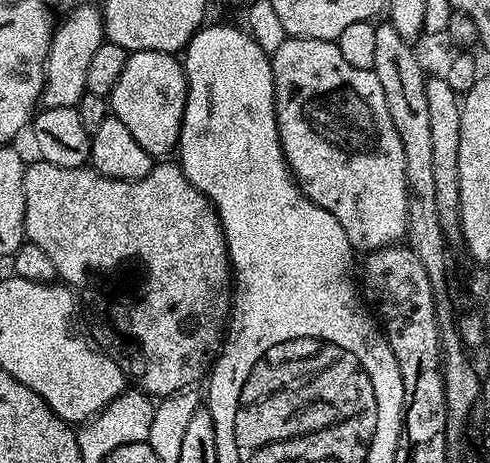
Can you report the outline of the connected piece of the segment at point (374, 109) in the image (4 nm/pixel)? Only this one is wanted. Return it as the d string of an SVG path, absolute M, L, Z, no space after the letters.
M288 36L286 40L278 46L276 52L271 53L272 73L274 74L274 102L276 103L276 121L278 122L278 130L280 131L280 145L284 151L284 160L288 163L288 169L291 170L296 178L296 183L300 189L306 194L306 198L310 198L310 202L314 202L318 206L322 206L322 210L330 210L330 214L334 214L334 218L338 218L342 230L346 230L346 238L350 238L353 249L357 253L367 254L376 252L380 248L390 248L399 245L401 241L408 235L408 187L406 186L406 154L402 150L402 142L398 138L398 130L394 130L394 122L390 118L390 109L386 106L386 94L382 94L382 82L378 82L375 72L372 69L358 70L358 66L350 66L350 62L346 62L346 58L342 58L342 50L338 50L338 46L330 40L315 40L314 38L306 38L303 40L301 36Z

